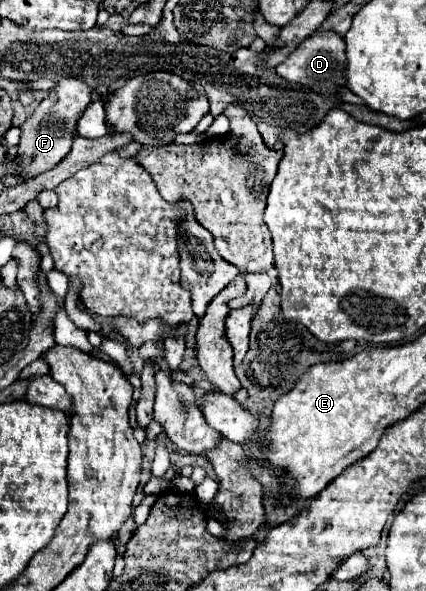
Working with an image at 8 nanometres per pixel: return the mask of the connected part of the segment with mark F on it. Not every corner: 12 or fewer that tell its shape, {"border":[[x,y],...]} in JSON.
{"border":[[63,75],[21,125],[25,181],[71,151],[91,101],[81,77]]}

